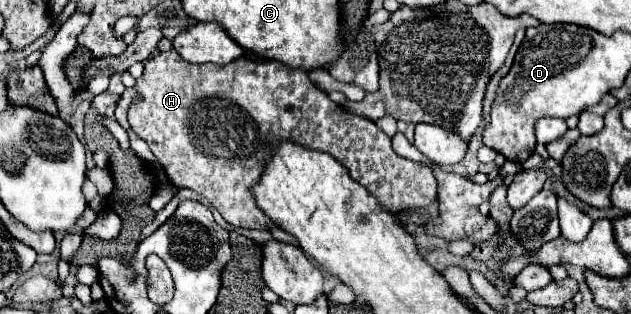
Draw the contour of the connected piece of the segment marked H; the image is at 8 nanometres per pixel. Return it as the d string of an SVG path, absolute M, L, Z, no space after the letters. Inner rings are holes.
M172 50L158 52L146 60L144 74L136 80L134 88L138 90L140 100L128 110L132 130L146 140L152 154L162 162L172 184L206 196L232 226L254 230L278 228L276 222L268 220L268 216L258 210L252 186L258 184L264 166L282 140L334 156L348 170L350 178L362 184L378 200L384 212L398 214L406 208L428 208L438 198L436 178L428 166L396 156L390 138L372 120L344 112L344 108L312 84L308 74L300 68L288 68L274 60L250 62L248 58L240 58L226 66L190 64L176 50Z

